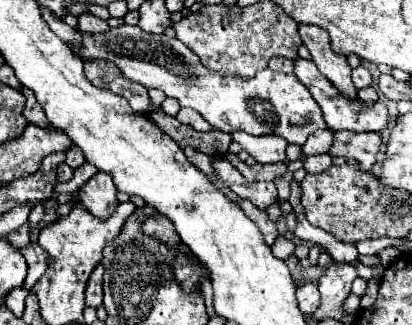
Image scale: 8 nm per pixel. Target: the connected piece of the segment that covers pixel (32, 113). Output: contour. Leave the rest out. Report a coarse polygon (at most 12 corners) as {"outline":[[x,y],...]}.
{"outline":[[22,88],[26,96],[24,118],[30,124],[48,128],[48,120],[36,102],[32,90]]}

